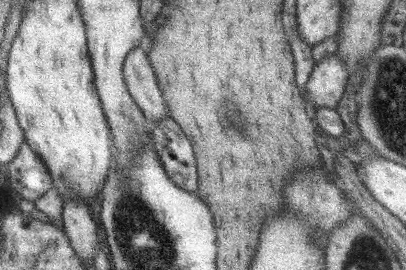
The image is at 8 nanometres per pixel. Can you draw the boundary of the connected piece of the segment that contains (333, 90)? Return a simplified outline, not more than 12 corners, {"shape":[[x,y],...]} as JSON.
{"shape":[[336,54],[302,88],[307,102],[338,108],[352,75]]}

